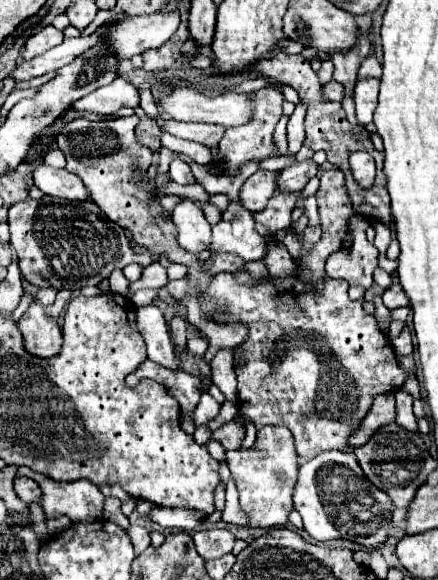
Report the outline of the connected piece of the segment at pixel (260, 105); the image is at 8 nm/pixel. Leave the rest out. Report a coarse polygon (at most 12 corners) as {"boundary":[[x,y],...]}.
{"boundary":[[252,92],[254,118],[226,128],[218,170],[236,174],[248,162],[276,156],[274,126],[282,94]]}

